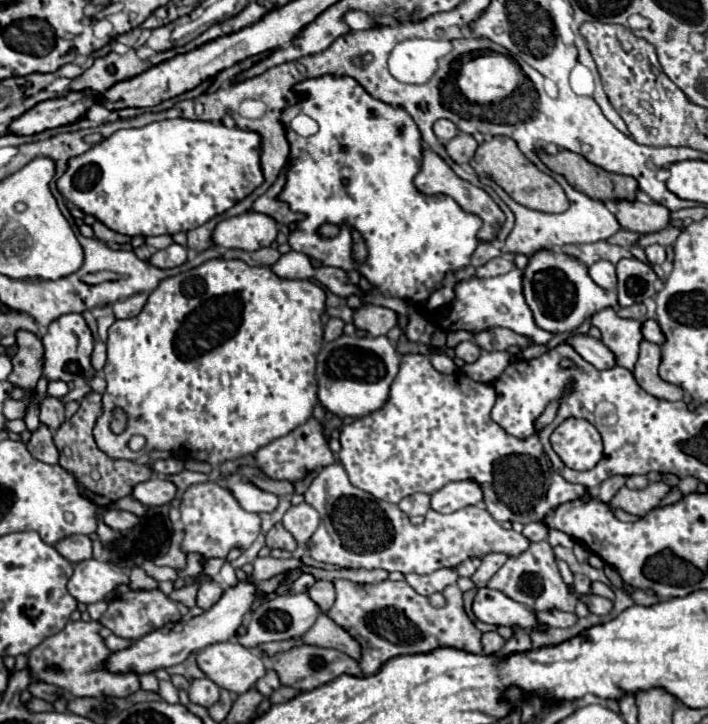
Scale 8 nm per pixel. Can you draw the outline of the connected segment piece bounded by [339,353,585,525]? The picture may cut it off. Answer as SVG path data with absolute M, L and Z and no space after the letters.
M403 355L387 403L379 411L361 417L349 425L343 425L339 435L339 461L343 463L349 481L355 487L389 503L399 503L403 497L413 493L431 495L447 483L471 479L481 487L483 503L487 505L487 511L495 521L519 521L523 525L541 521L557 505L581 497L585 487L573 485L559 473L549 471L551 463L545 457L535 435L531 435L529 439L517 439L505 433L505 429L491 419L495 397L497 395L491 385L477 383L463 371L445 375L431 365L427 355Z

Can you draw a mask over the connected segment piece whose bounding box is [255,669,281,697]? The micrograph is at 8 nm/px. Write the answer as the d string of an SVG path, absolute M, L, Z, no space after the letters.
M267 669L267 673L265 673L257 683L255 683L255 687L261 691L261 695L269 697L275 689L279 689L279 687L281 687L281 683L279 683L277 673L275 673L273 669Z

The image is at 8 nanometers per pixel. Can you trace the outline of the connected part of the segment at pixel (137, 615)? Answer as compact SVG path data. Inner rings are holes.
M155 589L155 591L127 591L125 595L119 595L117 599L113 599L109 603L107 611L103 613L103 617L99 621L107 629L111 629L115 635L119 635L123 639L137 641L137 639L145 637L149 631L163 627L165 623L177 623L185 613L187 613L185 605L173 603L159 589Z

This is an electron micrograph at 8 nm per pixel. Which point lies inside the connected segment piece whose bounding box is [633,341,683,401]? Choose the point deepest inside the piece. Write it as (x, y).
(645, 371)

